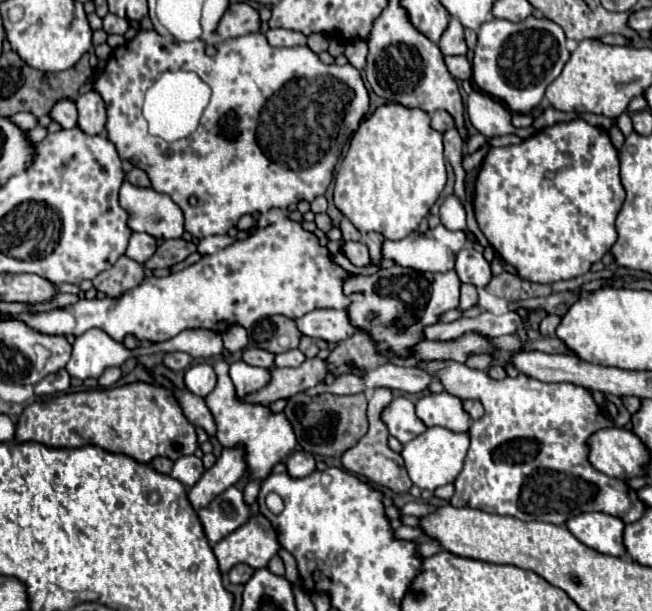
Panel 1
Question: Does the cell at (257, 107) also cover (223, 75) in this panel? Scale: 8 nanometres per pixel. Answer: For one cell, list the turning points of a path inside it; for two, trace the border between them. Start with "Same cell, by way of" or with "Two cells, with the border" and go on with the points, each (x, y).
Same cell, by way of (256, 103), (229, 99)

